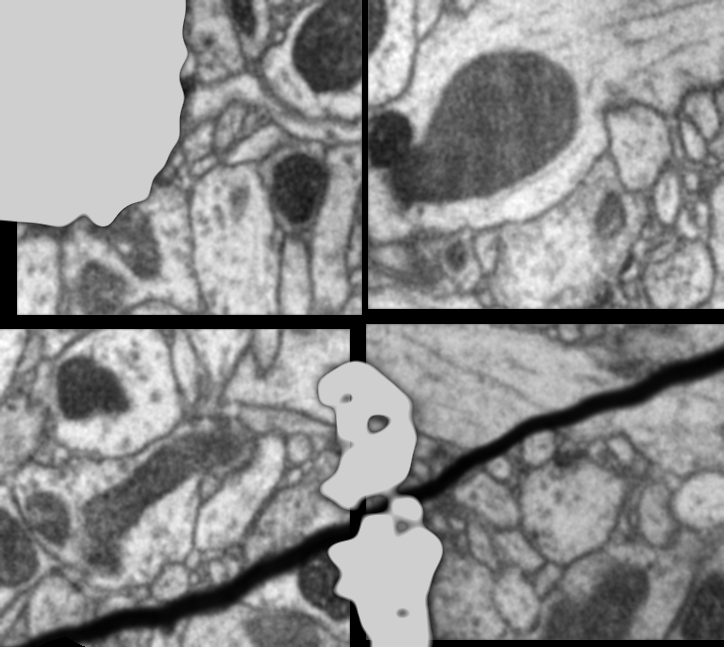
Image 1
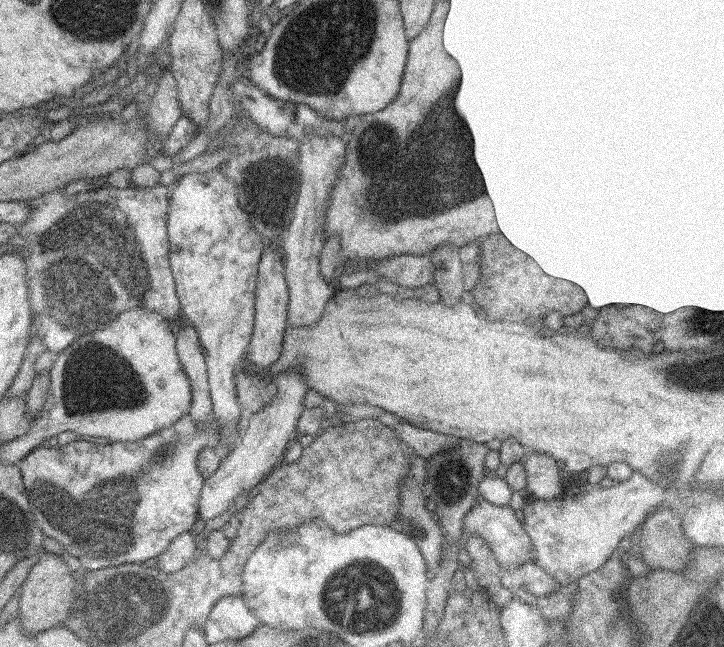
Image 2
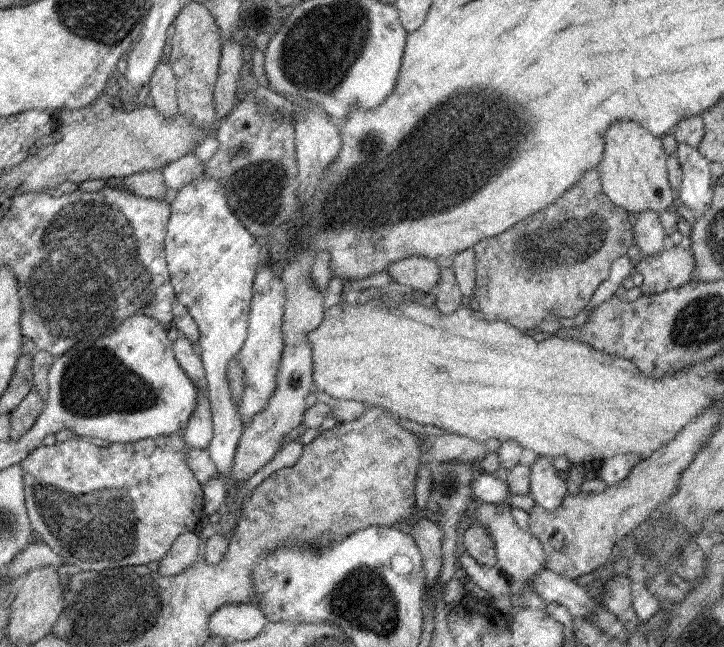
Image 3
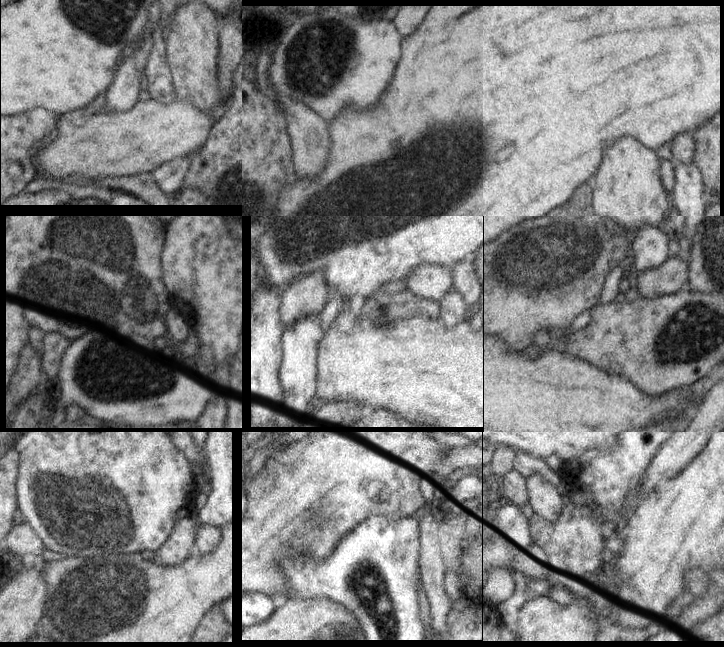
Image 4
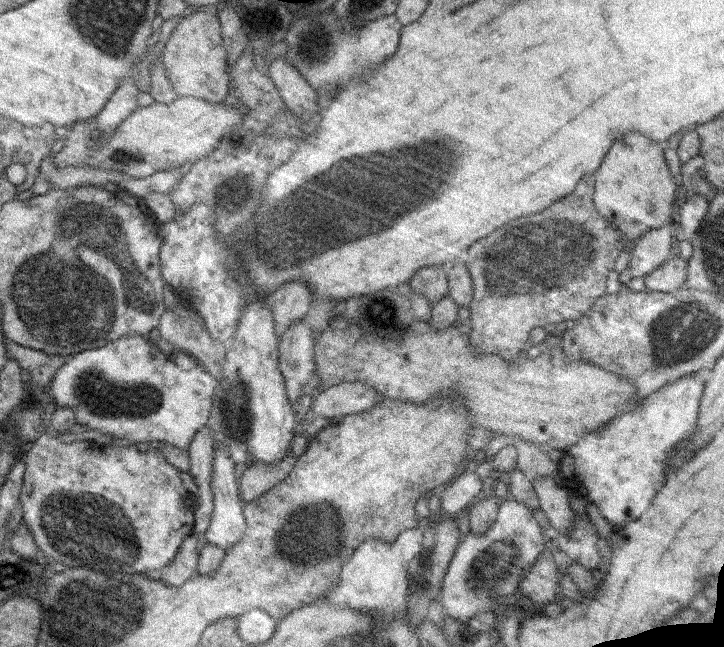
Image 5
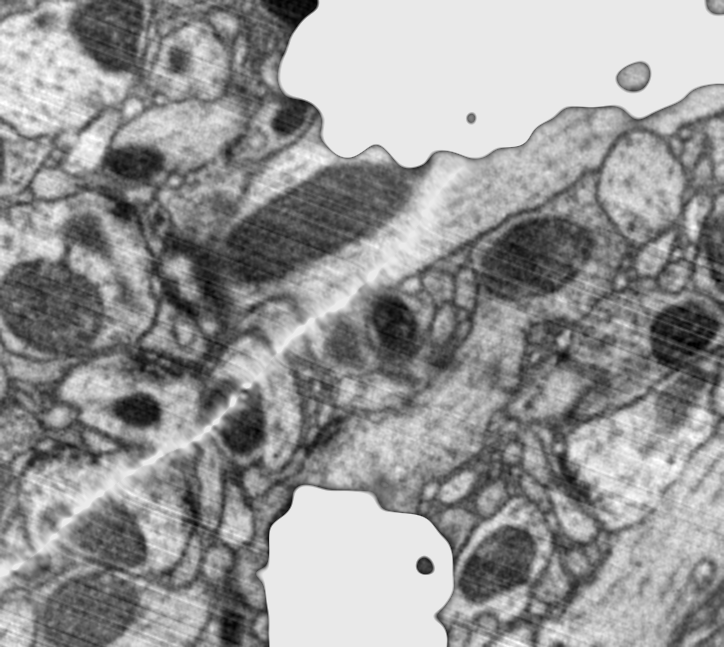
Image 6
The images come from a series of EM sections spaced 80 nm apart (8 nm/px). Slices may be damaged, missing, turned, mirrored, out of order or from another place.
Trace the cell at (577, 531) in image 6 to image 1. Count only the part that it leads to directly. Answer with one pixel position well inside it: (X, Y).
(538, 440)

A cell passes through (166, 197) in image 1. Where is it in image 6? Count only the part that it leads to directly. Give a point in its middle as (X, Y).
(64, 279)

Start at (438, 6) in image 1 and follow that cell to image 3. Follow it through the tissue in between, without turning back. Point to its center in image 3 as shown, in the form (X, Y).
(413, 7)

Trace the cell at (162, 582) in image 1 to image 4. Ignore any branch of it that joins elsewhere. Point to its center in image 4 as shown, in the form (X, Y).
(182, 546)

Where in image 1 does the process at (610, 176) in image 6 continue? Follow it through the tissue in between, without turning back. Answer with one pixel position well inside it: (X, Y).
(641, 147)

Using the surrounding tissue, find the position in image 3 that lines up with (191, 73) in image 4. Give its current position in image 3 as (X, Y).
(193, 78)

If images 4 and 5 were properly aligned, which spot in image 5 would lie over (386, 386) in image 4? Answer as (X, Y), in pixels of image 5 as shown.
(383, 378)

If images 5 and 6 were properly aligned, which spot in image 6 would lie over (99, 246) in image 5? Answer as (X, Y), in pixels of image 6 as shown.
(92, 252)

